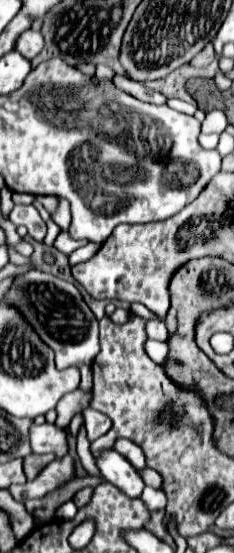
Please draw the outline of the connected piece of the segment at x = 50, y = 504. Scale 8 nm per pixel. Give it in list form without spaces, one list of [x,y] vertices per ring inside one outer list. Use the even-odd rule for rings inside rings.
[[[97,476],[75,478],[75,480],[71,480],[67,486],[63,486],[61,490],[55,490],[55,492],[51,492],[51,494],[39,498],[39,500],[27,500],[27,502],[25,502],[25,508],[27,508],[33,516],[41,518],[43,522],[49,522],[51,516],[53,516],[53,512],[55,512],[63,502],[71,500],[77,490],[81,490],[81,488],[85,488],[85,486],[97,486],[99,482],[101,482],[101,480],[99,480]]]

